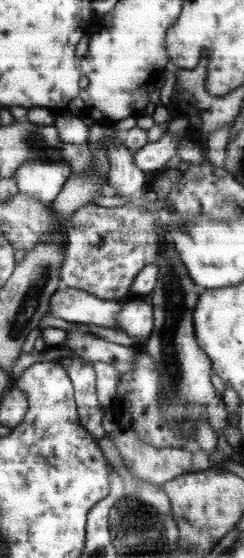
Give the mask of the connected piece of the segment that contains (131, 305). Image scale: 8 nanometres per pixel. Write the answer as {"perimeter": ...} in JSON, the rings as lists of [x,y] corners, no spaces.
{"perimeter":[[[139,297],[123,305],[123,310],[119,315],[119,323],[117,323],[117,327],[113,327],[113,329],[128,333],[134,339],[134,343],[144,345],[151,335],[152,328],[152,304],[149,305]]]}

